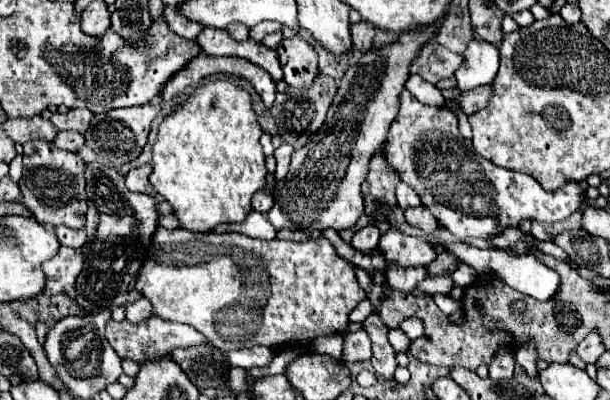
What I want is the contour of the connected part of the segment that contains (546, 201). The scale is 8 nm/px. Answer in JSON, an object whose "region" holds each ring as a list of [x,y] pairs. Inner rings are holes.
{"region":[[[409,91],[401,93],[401,107],[399,107],[397,119],[389,129],[385,153],[387,153],[389,165],[399,171],[401,181],[411,185],[419,193],[421,203],[439,219],[443,227],[447,227],[461,241],[469,241],[477,237],[495,239],[507,227],[517,227],[523,219],[529,219],[529,221],[535,219],[545,223],[563,221],[571,213],[581,211],[587,205],[587,195],[575,181],[555,191],[545,191],[531,175],[497,167],[489,159],[481,157],[479,153],[475,153],[471,141],[461,137],[455,113],[451,113],[447,107],[429,107],[425,103],[419,103]]]}

